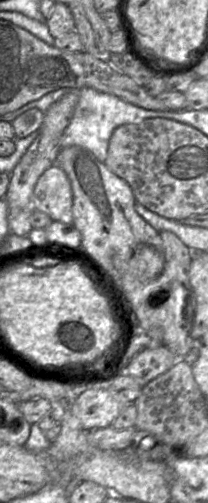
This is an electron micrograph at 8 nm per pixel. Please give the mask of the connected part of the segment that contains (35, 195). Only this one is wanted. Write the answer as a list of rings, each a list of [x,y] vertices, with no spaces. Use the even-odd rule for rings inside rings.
[[[53,164],[39,177],[31,195],[31,206],[49,215],[53,221],[72,223],[72,205],[73,196],[70,180],[59,165]]]

